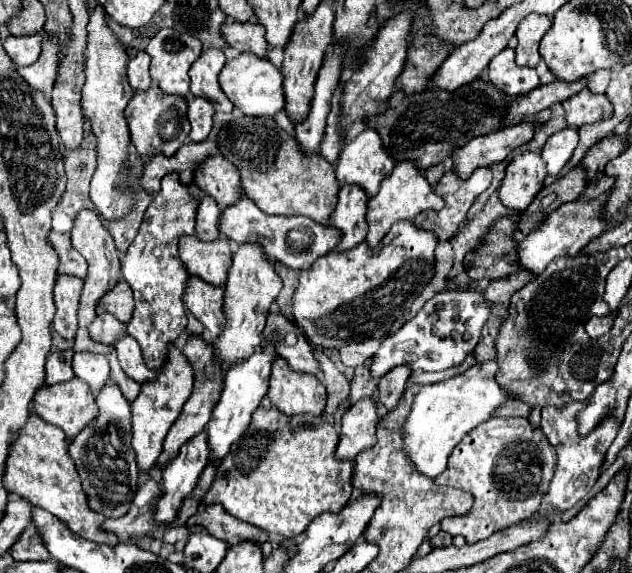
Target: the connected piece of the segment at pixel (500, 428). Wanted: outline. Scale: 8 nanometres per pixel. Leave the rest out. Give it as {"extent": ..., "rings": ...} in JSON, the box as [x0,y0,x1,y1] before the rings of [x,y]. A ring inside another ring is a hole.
{"extent":[435,418,555,542],"rings":[[[491,418],[483,424],[479,424],[475,430],[471,430],[451,452],[447,470],[439,474],[435,480],[443,486],[455,486],[469,494],[473,494],[475,502],[473,508],[455,518],[445,518],[441,522],[441,528],[445,532],[451,532],[453,536],[463,534],[467,542],[479,542],[489,538],[493,532],[507,528],[515,522],[521,522],[523,518],[529,518],[535,510],[539,510],[539,502],[543,494],[547,492],[547,486],[555,472],[555,448],[547,442],[547,436],[541,428],[533,428],[527,418]]]}

